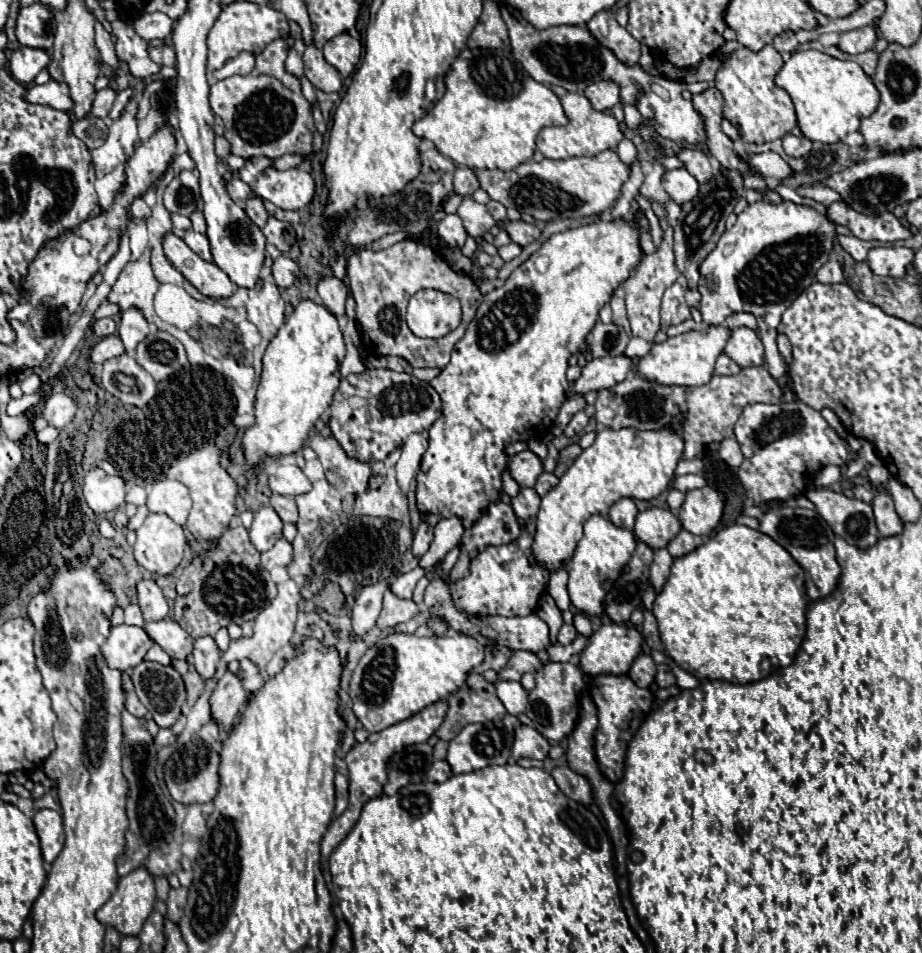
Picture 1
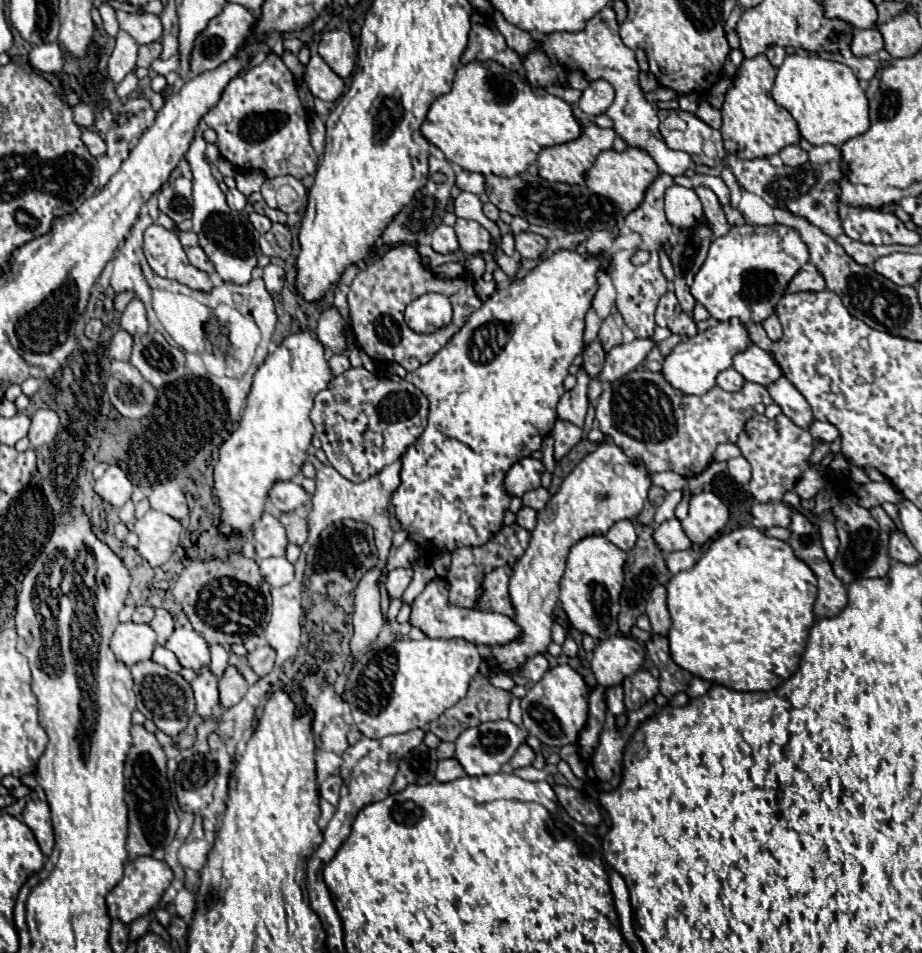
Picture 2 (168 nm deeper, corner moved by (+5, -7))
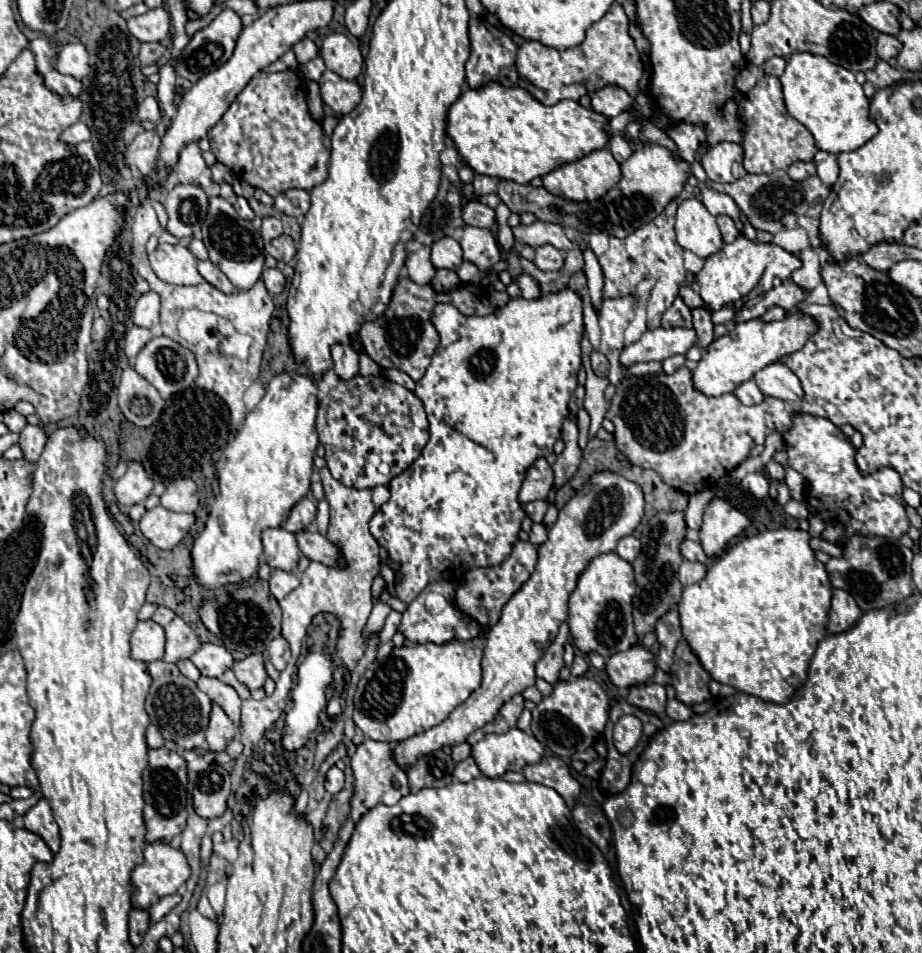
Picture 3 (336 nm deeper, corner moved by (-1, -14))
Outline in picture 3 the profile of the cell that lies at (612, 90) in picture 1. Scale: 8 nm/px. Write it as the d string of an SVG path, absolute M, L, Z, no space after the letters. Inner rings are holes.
M607 85L607 87L599 89L591 99L593 111L597 111L609 119L627 111L631 105L633 105L633 97L617 85Z

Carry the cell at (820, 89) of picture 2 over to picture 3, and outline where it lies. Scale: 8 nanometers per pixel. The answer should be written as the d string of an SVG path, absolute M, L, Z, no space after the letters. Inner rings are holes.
M807 51L793 53L787 61L785 73L781 75L781 85L787 111L811 131L821 151L835 155L855 151L877 135L877 125L869 119L869 99L865 97L863 87L851 71L831 63L829 59Z

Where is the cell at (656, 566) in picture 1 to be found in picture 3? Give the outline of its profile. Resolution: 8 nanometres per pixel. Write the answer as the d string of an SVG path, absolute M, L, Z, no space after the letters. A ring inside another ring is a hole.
M669 611L665 613L659 621L657 621L657 639L659 639L659 661L657 665L665 671L665 673L671 673L671 665L673 665L673 651L675 651L675 645L683 639L681 635L681 625L679 625L679 615L677 611Z

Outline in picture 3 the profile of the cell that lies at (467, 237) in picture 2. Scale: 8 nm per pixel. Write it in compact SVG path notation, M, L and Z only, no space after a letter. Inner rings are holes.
M465 227L461 237L461 249L463 249L463 259L471 261L477 265L481 271L487 271L501 259L499 245L495 237L491 235L489 229L479 229L479 227Z

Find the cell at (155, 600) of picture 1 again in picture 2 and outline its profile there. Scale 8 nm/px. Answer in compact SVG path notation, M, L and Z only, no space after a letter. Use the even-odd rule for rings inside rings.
M155 608L155 618L149 622L149 626L155 630L159 644L165 644L167 636L171 636L173 624L175 624L175 622L171 622L171 614L169 614L167 610Z

